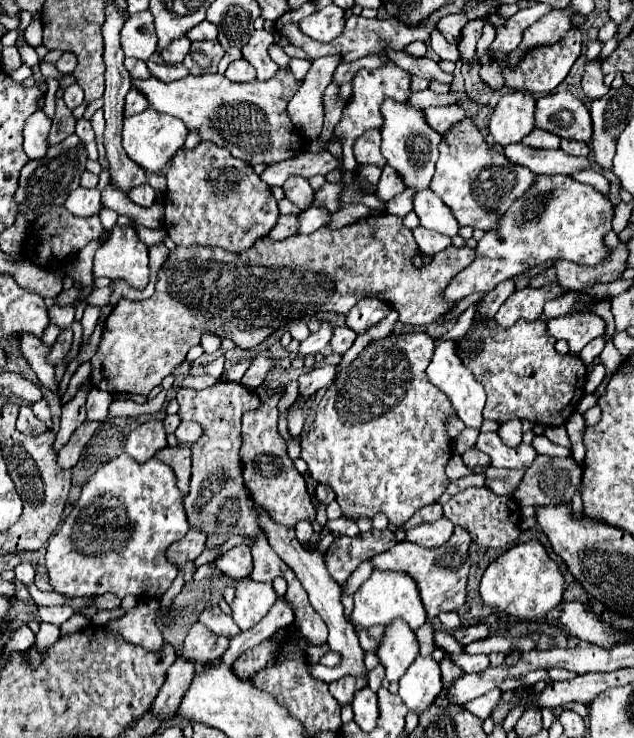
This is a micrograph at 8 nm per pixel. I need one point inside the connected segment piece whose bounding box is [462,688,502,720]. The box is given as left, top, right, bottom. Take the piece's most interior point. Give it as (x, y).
(482, 706)

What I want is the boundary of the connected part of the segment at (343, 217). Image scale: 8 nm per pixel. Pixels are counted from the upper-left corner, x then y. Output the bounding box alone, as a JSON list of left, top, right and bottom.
[326,204,371,229]

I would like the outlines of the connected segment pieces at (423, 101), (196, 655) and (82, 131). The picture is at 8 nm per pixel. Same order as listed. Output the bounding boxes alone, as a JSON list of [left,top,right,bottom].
[[407,89,458,109],[183,623,229,663],[75,119,97,161]]

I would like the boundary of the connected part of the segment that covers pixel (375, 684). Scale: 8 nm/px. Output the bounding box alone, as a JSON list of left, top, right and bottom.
[367,665,385,693]

